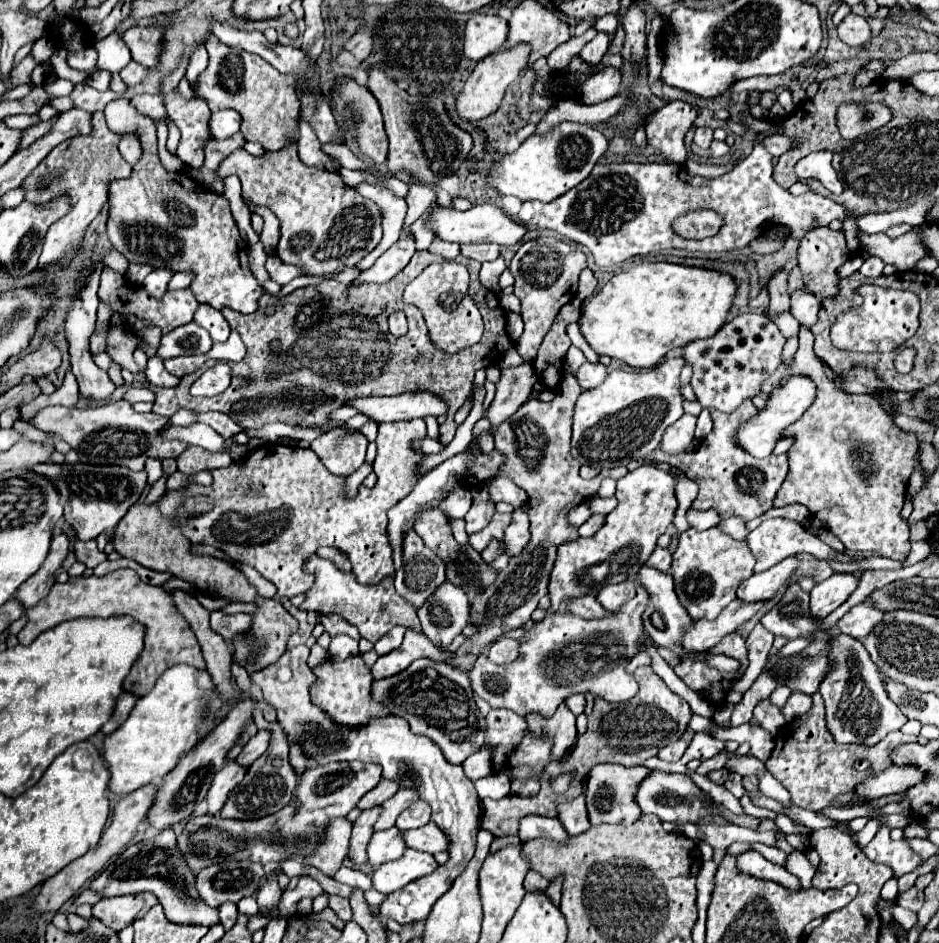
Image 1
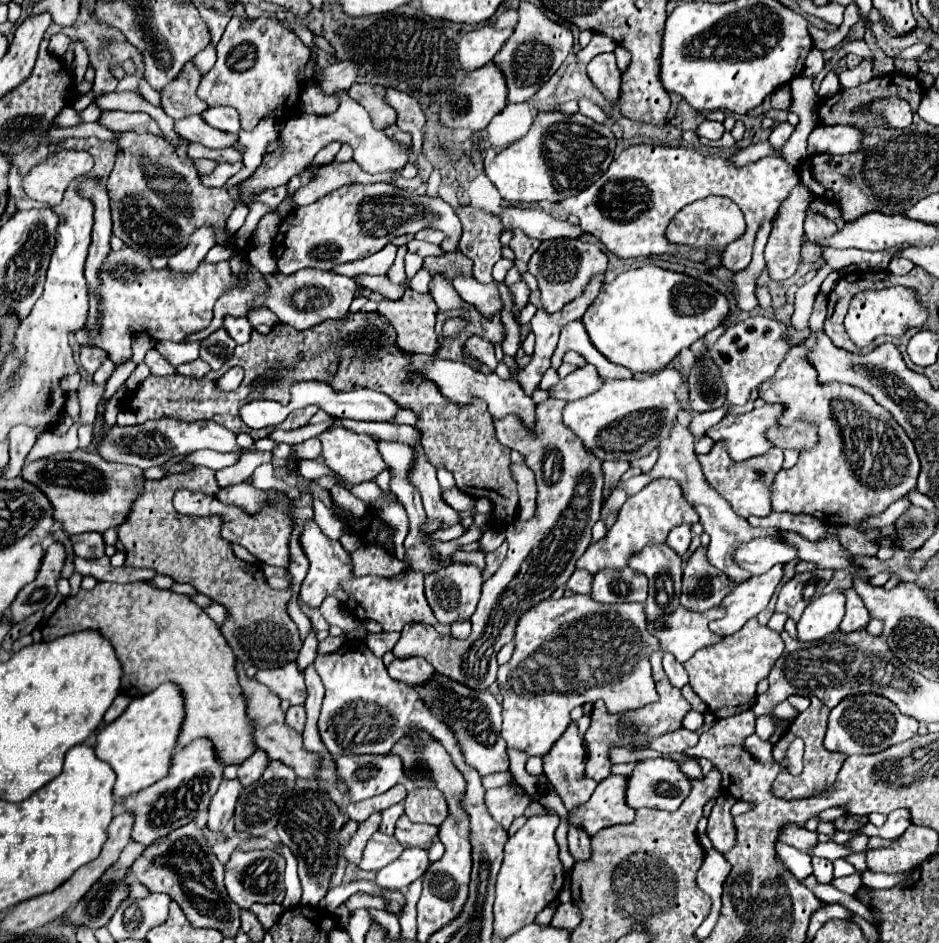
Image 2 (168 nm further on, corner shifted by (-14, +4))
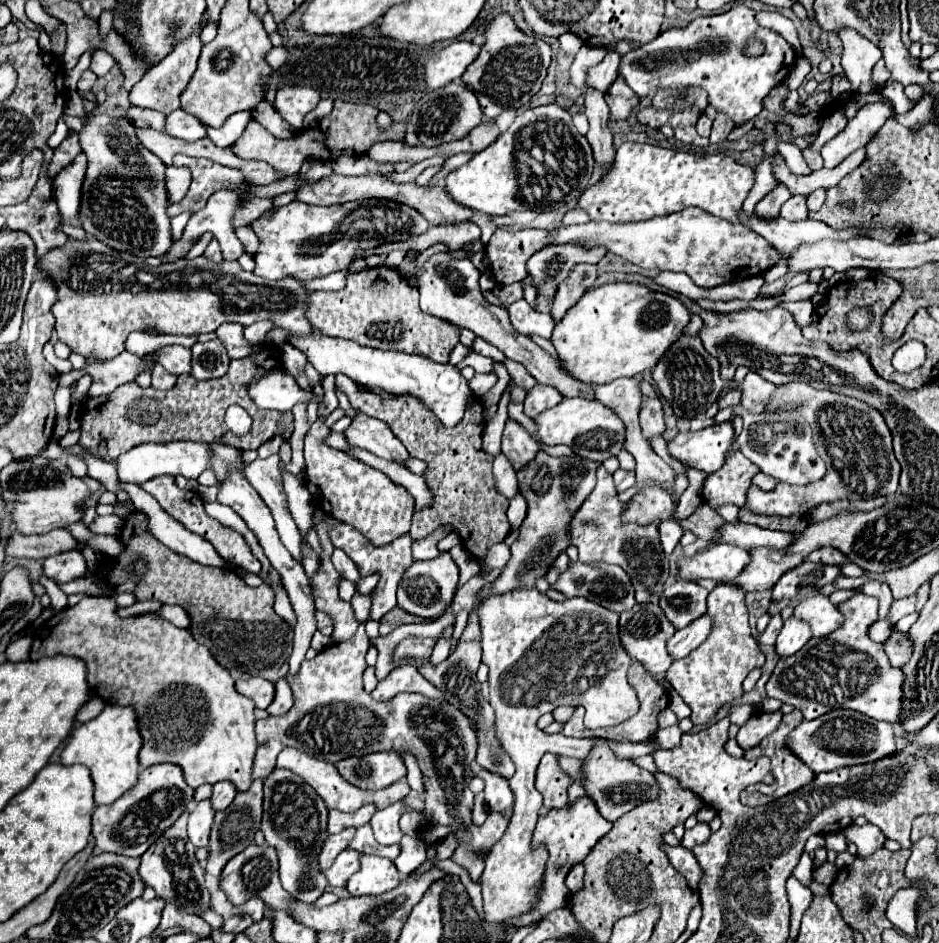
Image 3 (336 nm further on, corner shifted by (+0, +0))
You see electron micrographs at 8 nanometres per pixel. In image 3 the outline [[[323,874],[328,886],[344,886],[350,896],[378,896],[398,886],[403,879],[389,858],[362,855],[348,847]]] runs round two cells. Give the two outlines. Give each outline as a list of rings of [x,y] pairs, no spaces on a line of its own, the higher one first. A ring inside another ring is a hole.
[[[348,847],[340,852],[332,866],[323,871],[328,886],[344,886],[346,880],[349,880],[350,876],[357,872],[358,858],[361,858],[361,856],[362,854]]]
[[[362,855],[358,865],[357,872],[344,884],[350,896],[378,896],[398,886],[403,879],[389,858]]]

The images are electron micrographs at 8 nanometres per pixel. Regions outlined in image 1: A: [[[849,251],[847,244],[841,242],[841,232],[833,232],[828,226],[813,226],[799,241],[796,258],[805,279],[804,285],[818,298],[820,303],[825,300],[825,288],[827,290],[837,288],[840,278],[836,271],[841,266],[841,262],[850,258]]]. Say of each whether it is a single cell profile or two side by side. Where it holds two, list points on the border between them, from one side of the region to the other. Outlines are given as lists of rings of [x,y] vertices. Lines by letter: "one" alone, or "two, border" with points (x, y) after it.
A: one

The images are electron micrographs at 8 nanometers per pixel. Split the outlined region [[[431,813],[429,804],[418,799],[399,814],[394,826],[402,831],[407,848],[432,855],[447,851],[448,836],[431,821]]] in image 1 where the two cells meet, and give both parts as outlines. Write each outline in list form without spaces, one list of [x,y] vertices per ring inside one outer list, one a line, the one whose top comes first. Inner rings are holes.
[[[418,799],[416,803],[405,808],[399,814],[394,826],[400,831],[407,831],[428,824],[431,821],[432,809],[424,800]]]
[[[432,821],[415,829],[402,831],[402,838],[404,838],[407,848],[428,852],[432,855],[447,851],[448,847],[448,836],[445,836]]]

